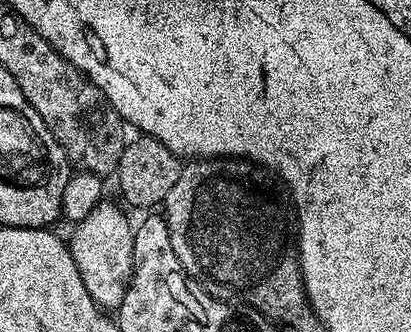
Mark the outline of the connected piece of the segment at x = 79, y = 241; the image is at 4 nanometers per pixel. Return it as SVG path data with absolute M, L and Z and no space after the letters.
M102 203L98 207L94 207L94 211L90 211L90 215L86 215L86 219L75 222L72 233L72 241L70 237L70 248L72 258L78 267L78 275L82 275L82 283L86 283L86 291L90 291L90 299L94 299L94 303L99 305L101 310L116 311L119 310L122 299L128 290L128 284L132 278L132 234L134 232L133 222L128 222L128 217L123 213L123 208L115 209L109 203Z

